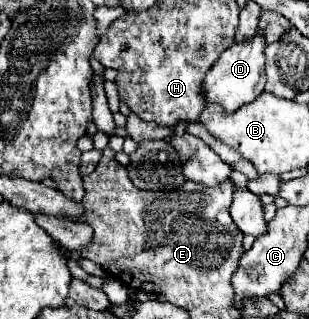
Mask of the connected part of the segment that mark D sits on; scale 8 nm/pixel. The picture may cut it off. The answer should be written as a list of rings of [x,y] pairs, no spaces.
[[[255,35],[251,41],[235,43],[225,53],[221,53],[219,61],[205,75],[205,105],[217,103],[225,113],[237,111],[241,105],[255,101],[263,93],[265,85],[265,41],[261,35]]]

